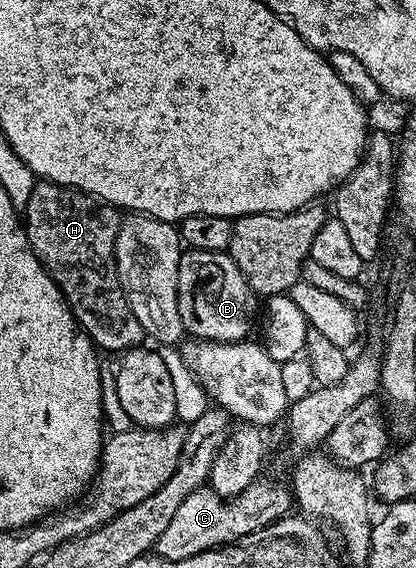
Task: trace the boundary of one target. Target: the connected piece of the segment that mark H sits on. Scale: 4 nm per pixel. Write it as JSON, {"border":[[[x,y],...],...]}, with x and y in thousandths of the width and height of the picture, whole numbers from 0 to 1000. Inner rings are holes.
{"border":[[[89,320],[82,342],[72,342],[67,364],[55,368],[53,387],[67,410],[67,431],[77,445],[106,463],[106,474],[125,484],[130,496],[149,511],[154,526],[183,555],[183,569],[221,597],[233,614],[276,623],[310,620],[317,613],[339,611],[351,593],[322,546],[313,546],[308,528],[288,502],[279,481],[279,414],[288,403],[293,380],[264,359],[252,359],[178,331],[151,331],[144,324]]]}

